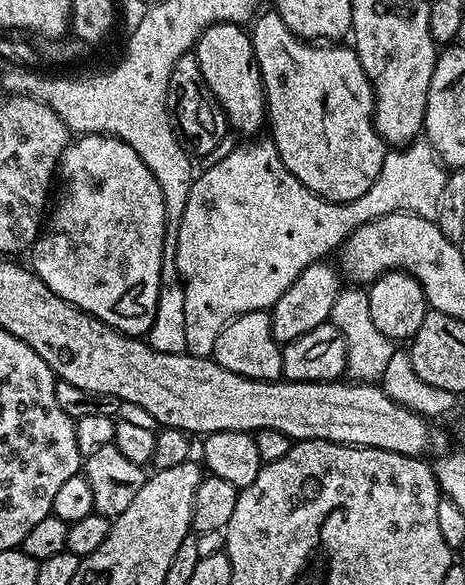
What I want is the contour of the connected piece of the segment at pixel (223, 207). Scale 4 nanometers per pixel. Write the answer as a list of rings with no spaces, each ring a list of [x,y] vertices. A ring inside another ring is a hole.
[[[264,138],[264,140],[259,139],[252,139],[250,142],[247,142],[244,148],[235,148],[232,152],[225,153],[216,164],[209,165],[203,173],[200,171],[194,177],[192,189],[189,190],[188,202],[185,205],[185,212],[181,217],[176,250],[176,266],[180,278],[183,280],[185,294],[185,346],[187,348],[185,352],[189,356],[210,357],[215,351],[217,334],[221,334],[221,330],[230,320],[235,320],[238,316],[246,312],[266,312],[274,308],[277,298],[281,298],[281,294],[285,294],[285,290],[289,290],[289,286],[293,286],[293,282],[297,282],[301,270],[305,270],[309,265],[330,257],[327,255],[331,251],[332,255],[336,250],[342,248],[343,243],[349,238],[349,234],[353,234],[353,230],[357,230],[377,218],[388,216],[394,212],[408,212],[426,220],[434,220],[437,214],[437,206],[441,203],[441,190],[445,190],[448,169],[445,167],[443,161],[439,159],[439,155],[433,150],[430,142],[423,138],[416,138],[410,144],[402,145],[398,150],[388,151],[385,162],[381,162],[381,174],[377,174],[377,182],[373,182],[373,186],[369,190],[365,190],[365,194],[361,194],[361,198],[357,198],[353,202],[345,202],[344,204],[335,204],[331,200],[314,196],[289,171],[285,166],[285,162],[281,162],[279,152],[275,149],[274,140],[270,138]]]

